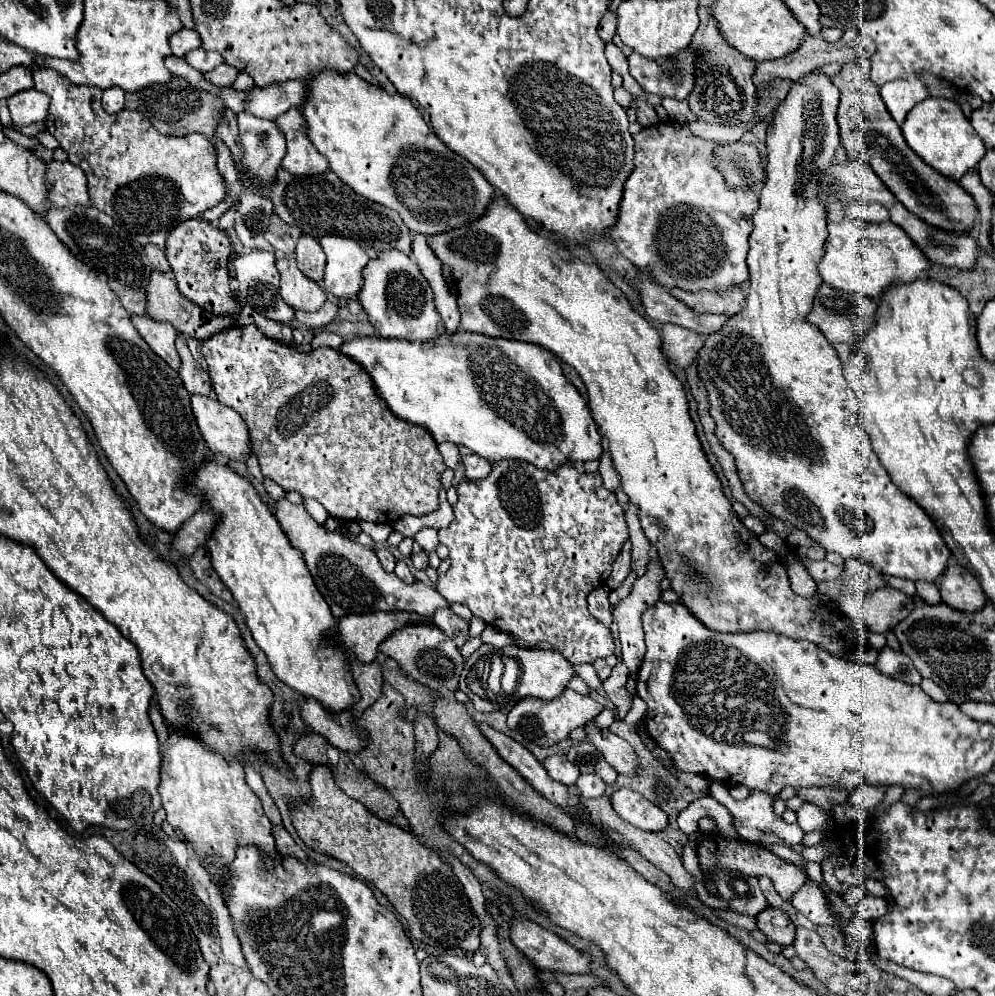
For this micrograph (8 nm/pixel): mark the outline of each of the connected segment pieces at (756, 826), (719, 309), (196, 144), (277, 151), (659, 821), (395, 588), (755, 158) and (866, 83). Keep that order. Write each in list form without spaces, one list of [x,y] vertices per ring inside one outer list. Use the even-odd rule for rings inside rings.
[[[713,782],[711,796],[731,810],[737,832],[749,842],[757,842],[761,832],[775,832],[789,844],[800,844],[805,836],[799,824],[787,824],[773,814],[773,798],[765,792],[753,790],[747,800],[735,800],[723,784]]]
[[[745,286],[743,288],[731,288],[725,294],[705,292],[705,290],[701,290],[701,292],[685,292],[685,290],[675,288],[673,296],[683,300],[697,314],[727,314],[727,316],[735,316],[743,308]]]
[[[47,66],[35,68],[33,82],[37,90],[49,94],[51,98],[49,114],[45,118],[47,130],[59,140],[61,148],[69,154],[69,162],[83,168],[89,180],[91,204],[101,212],[109,214],[137,242],[153,242],[165,248],[165,240],[177,224],[201,216],[205,210],[217,206],[227,196],[227,184],[217,170],[215,144],[205,134],[193,132],[187,136],[163,136],[137,110],[121,110],[119,114],[107,114],[101,106],[99,88],[77,86]]]
[[[241,112],[239,136],[245,150],[241,160],[245,172],[259,186],[271,184],[287,150],[285,134],[279,130],[275,120],[263,120],[251,112]]]
[[[621,788],[613,792],[611,802],[615,812],[637,828],[643,828],[649,832],[661,832],[669,824],[667,814],[659,806],[655,806],[643,794],[637,794],[629,788]]]
[[[281,498],[275,502],[273,510],[291,544],[303,552],[305,564],[335,618],[349,614],[369,614],[377,610],[407,610],[431,618],[437,608],[447,606],[447,600],[435,588],[423,582],[405,584],[397,578],[397,574],[387,574],[375,550],[361,546],[341,530],[327,530],[325,526],[317,524],[303,504],[291,504]]]
[[[723,142],[715,150],[715,168],[729,188],[759,188],[767,174],[765,162],[753,144]]]
[[[845,64],[841,72],[835,74],[831,80],[841,90],[837,122],[841,128],[841,138],[847,154],[853,158],[867,160],[867,148],[871,148],[869,162],[873,170],[885,182],[885,186],[897,196],[897,200],[905,204],[909,212],[913,212],[917,218],[939,230],[967,234],[975,226],[977,218],[975,200],[957,182],[947,180],[939,172],[933,172],[933,168],[921,162],[919,156],[905,144],[901,128],[889,116],[879,96],[879,88],[873,84],[873,80],[865,78],[857,64]]]

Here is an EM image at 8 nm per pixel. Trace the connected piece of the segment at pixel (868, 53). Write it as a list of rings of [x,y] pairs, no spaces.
[[[859,34],[851,44],[845,44],[841,40],[837,42],[827,42],[823,36],[809,36],[807,40],[803,40],[803,44],[791,52],[789,56],[783,56],[783,58],[777,58],[777,60],[769,60],[769,62],[759,62],[757,64],[757,70],[755,70],[755,76],[753,76],[753,82],[755,84],[763,84],[763,82],[769,82],[773,78],[791,78],[791,80],[797,80],[801,76],[807,76],[811,74],[815,68],[823,66],[823,64],[829,64],[829,62],[839,62],[839,64],[845,64],[845,62],[859,62],[859,60],[869,60],[873,54],[875,54],[877,46],[871,38],[867,38],[865,34]]]

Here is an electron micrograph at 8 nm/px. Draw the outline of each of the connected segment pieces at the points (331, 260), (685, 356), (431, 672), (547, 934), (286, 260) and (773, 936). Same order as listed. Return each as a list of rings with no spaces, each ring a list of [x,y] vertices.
[[[323,236],[319,242],[327,254],[325,290],[337,298],[355,298],[363,286],[363,268],[371,258],[351,238]]]
[[[663,324],[661,338],[663,338],[663,352],[669,356],[671,362],[675,362],[681,368],[689,366],[705,344],[703,336],[677,324]]]
[[[415,624],[393,632],[379,648],[389,658],[397,660],[401,670],[413,678],[415,682],[437,690],[437,692],[455,692],[459,688],[459,676],[465,666],[465,658],[461,656],[455,642],[445,636],[435,624]]]
[[[515,918],[511,922],[511,940],[539,970],[565,974],[587,974],[591,970],[589,954],[531,920]]]
[[[293,256],[277,258],[277,270],[281,274],[281,298],[291,304],[295,310],[315,312],[325,304],[325,292],[323,288],[309,280],[295,264]]]
[[[767,906],[757,916],[757,928],[775,944],[789,946],[795,940],[795,924],[781,908]]]

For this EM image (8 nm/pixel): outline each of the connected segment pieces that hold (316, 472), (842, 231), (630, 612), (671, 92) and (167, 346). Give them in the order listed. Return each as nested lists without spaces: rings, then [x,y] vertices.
[[[233,326],[233,328],[227,328],[225,332],[219,332],[219,334],[211,336],[209,340],[205,340],[203,342],[203,356],[205,356],[205,362],[207,362],[207,372],[209,372],[211,380],[213,380],[217,400],[221,404],[225,404],[225,406],[231,406],[233,410],[237,410],[241,414],[243,420],[247,420],[247,426],[249,426],[249,432],[251,432],[249,434],[251,436],[251,450],[259,458],[263,476],[277,482],[283,490],[297,490],[301,496],[315,498],[317,502],[323,504],[323,508],[331,516],[335,516],[335,518],[339,518],[343,522],[367,520],[367,522],[391,524],[391,522],[399,520],[405,514],[421,516],[421,514],[427,514],[427,512],[433,512],[433,510],[439,508],[437,494],[441,490],[441,472],[447,466],[443,464],[443,458],[441,458],[441,454],[437,450],[437,444],[435,444],[433,436],[423,426],[409,424],[409,422],[397,418],[389,410],[389,406],[379,398],[379,394],[377,394],[377,390],[373,386],[373,380],[365,372],[365,368],[361,368],[361,364],[357,364],[355,360],[345,356],[341,350],[317,348],[317,350],[311,350],[311,352],[303,354],[303,352],[297,352],[295,348],[291,348],[291,346],[279,344],[279,342],[263,336],[257,326]]]
[[[845,218],[841,222],[829,222],[827,228],[829,238],[825,242],[825,256],[819,262],[819,272],[825,284],[837,290],[879,298],[889,288],[889,222],[871,224]]]
[[[655,558],[655,560],[651,560],[647,574],[645,574],[643,578],[635,580],[631,594],[629,594],[625,600],[621,600],[621,602],[615,606],[615,610],[613,610],[615,622],[617,622],[617,626],[619,626],[619,640],[621,640],[621,648],[623,648],[623,662],[625,662],[625,666],[629,668],[631,678],[637,678],[637,672],[639,672],[639,668],[641,668],[641,660],[643,660],[643,656],[645,656],[645,640],[643,640],[641,616],[643,616],[643,612],[645,612],[647,608],[651,608],[651,606],[659,600],[659,596],[661,596],[659,582],[661,582],[661,580],[663,580],[661,564],[659,564],[659,560]]]
[[[687,46],[677,56],[655,58],[655,60],[633,52],[627,58],[629,74],[649,94],[687,100],[693,90],[693,84],[695,84],[697,56],[699,56],[699,52],[693,46]]]
[[[133,316],[133,324],[147,344],[175,370],[179,370],[181,360],[175,348],[177,330],[167,322],[157,322],[151,316]]]

